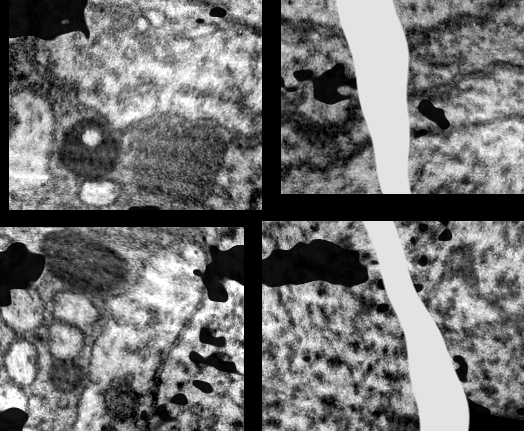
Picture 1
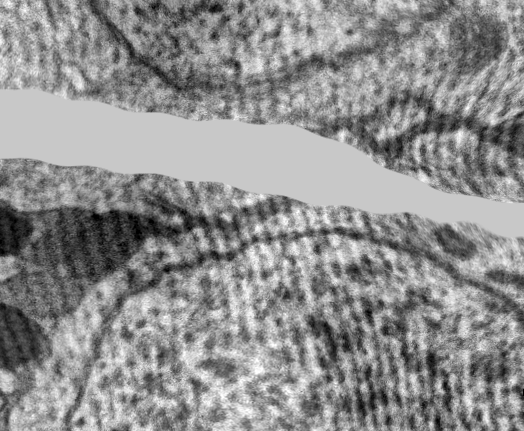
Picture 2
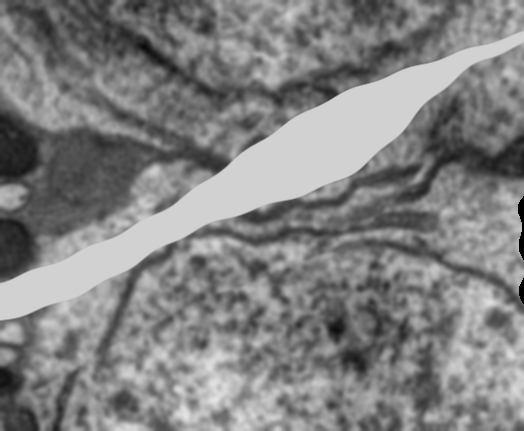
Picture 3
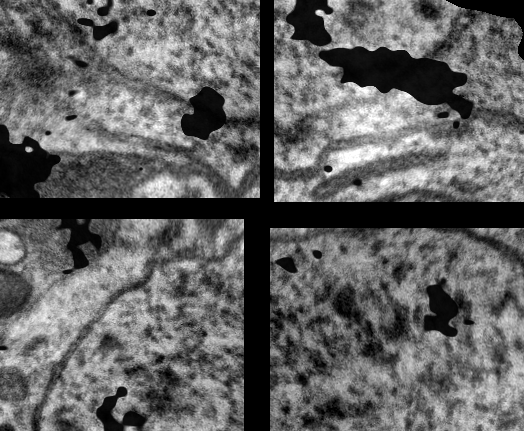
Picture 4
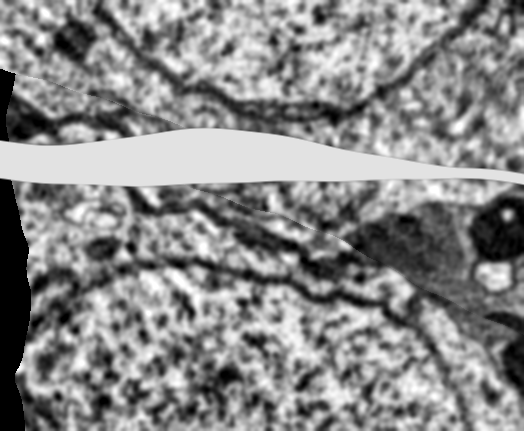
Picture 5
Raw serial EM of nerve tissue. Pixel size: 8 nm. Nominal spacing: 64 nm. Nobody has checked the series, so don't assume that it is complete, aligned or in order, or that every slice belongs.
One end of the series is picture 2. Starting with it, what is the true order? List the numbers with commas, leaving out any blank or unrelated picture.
2, 5, 1, 3, 4

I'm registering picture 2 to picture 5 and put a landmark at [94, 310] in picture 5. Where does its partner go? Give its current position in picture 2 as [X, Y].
[461, 297]

